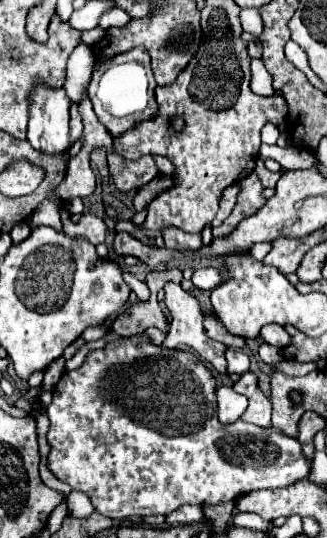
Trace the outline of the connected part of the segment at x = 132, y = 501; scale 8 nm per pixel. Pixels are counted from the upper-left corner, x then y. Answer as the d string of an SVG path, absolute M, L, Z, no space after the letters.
M133 335L125 337L113 343L107 343L105 349L91 351L83 365L79 369L65 371L59 379L59 383L53 389L53 401L47 407L49 415L49 433L47 441L51 445L49 453L49 467L51 471L65 483L69 483L73 489L83 491L91 497L93 507L111 519L127 519L127 517L145 517L145 515L169 515L171 511L179 509L181 505L215 505L221 501L235 501L251 491L257 489L277 489L277 487L289 487L301 479L307 479L311 473L311 459L307 459L301 451L301 443L293 437L281 435L281 431L261 429L257 425L237 421L233 425L221 425L217 419L217 401L215 401L215 377L211 371L197 359L195 353L189 351L177 351L177 349L161 349L159 345L153 345L147 341L145 335Z

